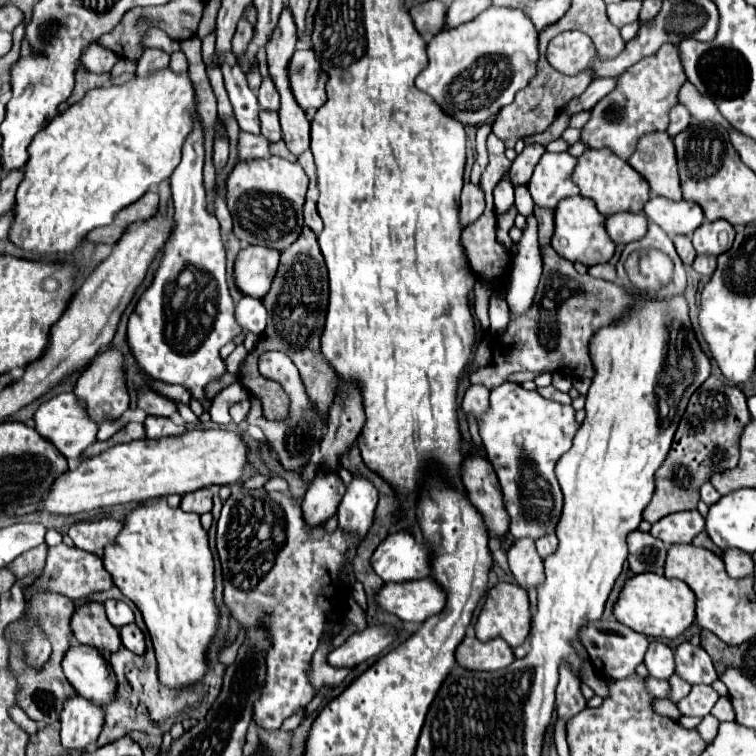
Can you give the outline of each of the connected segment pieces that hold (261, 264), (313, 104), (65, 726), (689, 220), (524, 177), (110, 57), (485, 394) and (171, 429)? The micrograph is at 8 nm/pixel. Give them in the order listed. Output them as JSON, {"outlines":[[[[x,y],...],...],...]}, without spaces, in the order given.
{"outlines":[[[[247,246],[235,260],[235,282],[239,290],[251,298],[263,298],[275,278],[279,252],[265,246]]],[[[297,50],[289,62],[291,90],[303,110],[319,108],[325,98],[327,74],[323,72],[313,50]]],[[[81,696],[65,702],[61,712],[61,744],[65,750],[83,752],[93,744],[103,726],[103,710]]],[[[651,196],[651,200],[643,208],[645,216],[655,222],[661,230],[665,230],[669,236],[675,234],[691,234],[697,230],[703,222],[703,210],[697,202],[679,200],[673,202],[663,196]]],[[[525,146],[525,150],[513,160],[513,166],[509,170],[509,178],[513,186],[527,186],[533,174],[533,168],[537,166],[539,158],[543,156],[543,146]]],[[[91,44],[81,56],[83,68],[93,72],[93,74],[111,72],[115,62],[117,62],[117,56],[113,52],[109,52],[109,50],[101,50],[101,46],[97,46],[97,44]]],[[[469,386],[461,402],[461,408],[467,416],[473,416],[479,422],[483,414],[489,410],[489,390],[485,390],[485,386]]],[[[147,418],[145,420],[145,432],[147,432],[149,440],[181,436],[185,432],[185,424],[179,420],[175,422],[173,418]]]]}

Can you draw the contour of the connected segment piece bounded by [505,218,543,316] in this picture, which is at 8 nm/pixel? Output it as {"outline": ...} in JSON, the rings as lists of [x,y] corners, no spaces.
{"outline":[[[527,218],[523,238],[517,242],[517,246],[519,246],[519,252],[513,260],[513,274],[509,278],[509,290],[505,298],[511,314],[523,316],[535,300],[537,286],[543,274],[543,260],[539,254],[535,218]]]}

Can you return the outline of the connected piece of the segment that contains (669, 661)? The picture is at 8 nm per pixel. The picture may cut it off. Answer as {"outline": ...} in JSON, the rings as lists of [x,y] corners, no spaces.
{"outline":[[[661,640],[649,642],[649,648],[645,652],[643,662],[649,670],[649,676],[653,676],[653,678],[665,678],[667,680],[673,674],[673,650]]]}

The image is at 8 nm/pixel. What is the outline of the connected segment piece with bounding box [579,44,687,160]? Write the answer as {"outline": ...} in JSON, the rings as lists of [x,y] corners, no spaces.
{"outline":[[[673,44],[661,46],[657,54],[625,70],[625,74],[617,78],[615,90],[611,90],[611,94],[607,94],[593,106],[591,118],[583,126],[579,142],[583,142],[587,148],[611,148],[619,158],[627,160],[629,154],[633,154],[635,142],[641,134],[667,130],[669,112],[679,102],[677,100],[679,88],[683,86],[685,80],[687,78],[675,46]]]}

